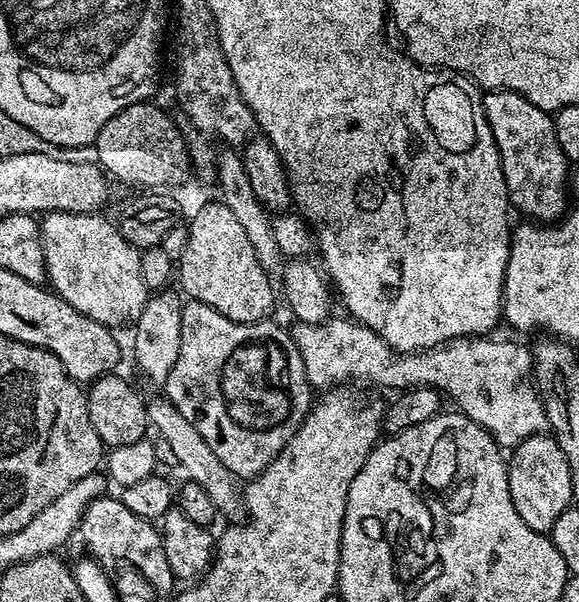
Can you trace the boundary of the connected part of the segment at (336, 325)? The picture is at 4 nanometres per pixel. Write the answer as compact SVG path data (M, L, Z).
M330 316L329 320L318 325L300 322L291 329L291 340L303 359L305 374L314 390L329 391L334 387L344 386L341 385L344 381L371 381L385 389L393 389L392 391L428 387L446 394L449 392L457 400L456 408L479 423L479 427L483 427L502 447L515 447L523 439L544 434L549 429L549 420L545 417L545 408L541 406L541 396L537 393L533 375L533 354L526 346L524 349L513 341L492 341L492 336L474 335L452 337L442 345L420 353L400 353L365 325L337 316Z

